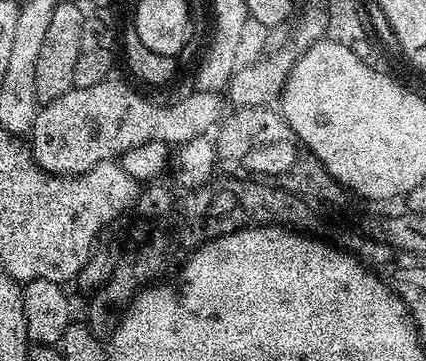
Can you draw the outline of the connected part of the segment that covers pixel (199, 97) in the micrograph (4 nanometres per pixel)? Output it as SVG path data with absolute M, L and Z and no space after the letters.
M108 79L94 87L72 88L60 98L46 102L36 112L29 134L29 148L44 171L59 177L75 177L147 142L180 145L206 136L209 129L222 120L225 111L220 92L194 90L167 107L115 80Z

